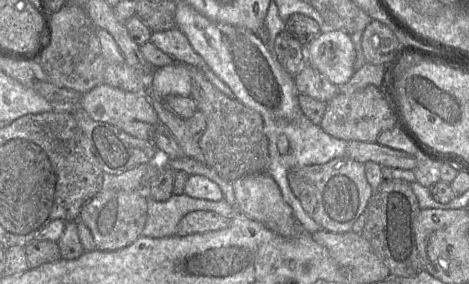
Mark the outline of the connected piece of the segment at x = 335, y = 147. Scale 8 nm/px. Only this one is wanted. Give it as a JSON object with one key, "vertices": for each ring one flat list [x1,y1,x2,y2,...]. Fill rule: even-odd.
{"vertices":[[300,115,299,119,263,119,263,132,268,141,269,153,266,173,276,182,284,201,292,208,295,218,303,226,304,230,309,234,323,230,304,210,300,201,291,191,288,184,287,172,293,167,320,165,334,158,346,156,347,141,330,136,322,130,319,124,313,123,305,115],[280,135,285,135,289,140,289,152,287,154,280,154,278,152,276,142]]}

